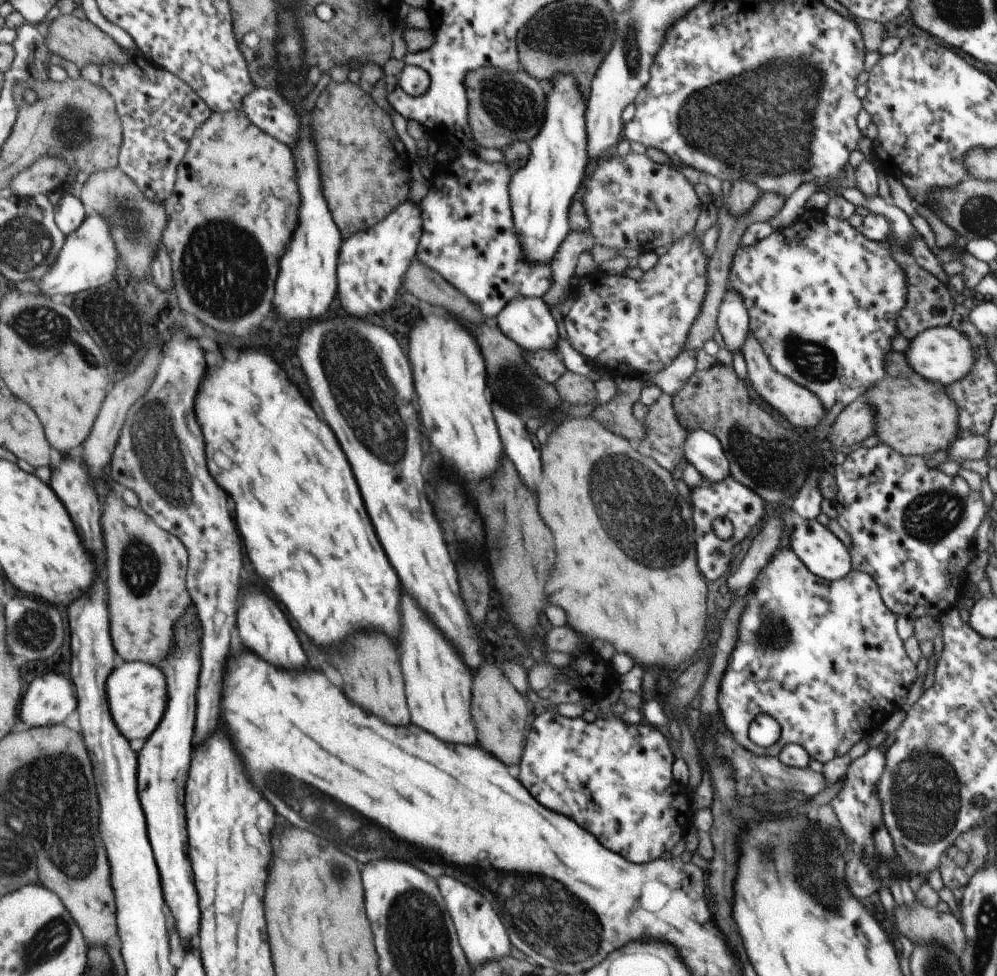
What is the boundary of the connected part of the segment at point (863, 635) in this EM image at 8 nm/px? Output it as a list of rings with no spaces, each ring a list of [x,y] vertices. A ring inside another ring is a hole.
[[[778,548],[773,552],[772,558],[767,566],[761,570],[760,575],[757,576],[756,580],[753,580],[750,588],[752,590],[751,594],[745,600],[743,614],[739,616],[737,642],[729,656],[729,660],[727,660],[727,668],[723,672],[723,676],[721,676],[717,694],[720,720],[723,721],[725,730],[731,734],[731,738],[739,746],[743,746],[753,756],[777,757],[780,755],[780,749],[784,748],[785,744],[797,744],[808,753],[811,760],[820,762],[823,765],[829,763],[829,760],[843,756],[857,740],[861,740],[863,736],[867,737],[867,734],[871,734],[875,728],[879,728],[883,724],[883,720],[895,710],[895,706],[897,706],[895,700],[899,700],[899,706],[903,705],[901,700],[907,698],[905,690],[911,688],[911,682],[915,678],[915,666],[907,657],[903,649],[903,643],[897,636],[895,616],[893,616],[893,620],[887,620],[887,614],[891,614],[891,612],[885,608],[884,602],[881,602],[883,598],[879,598],[880,592],[877,592],[877,584],[868,573],[853,570],[839,580],[822,580],[820,577],[815,577],[790,548]],[[760,713],[771,716],[780,727],[778,741],[769,747],[755,746],[747,738],[747,728],[749,728],[751,720]]]

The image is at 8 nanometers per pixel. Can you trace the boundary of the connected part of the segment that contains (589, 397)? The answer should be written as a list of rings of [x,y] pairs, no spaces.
[[[566,371],[555,380],[553,387],[560,394],[561,400],[571,405],[589,404],[595,407],[595,389],[586,376]]]

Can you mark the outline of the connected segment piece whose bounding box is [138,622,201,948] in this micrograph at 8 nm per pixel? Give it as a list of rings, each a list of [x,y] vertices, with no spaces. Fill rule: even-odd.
[[[181,622],[177,626],[177,636],[175,636],[175,648],[169,654],[169,658],[165,660],[163,673],[166,675],[169,690],[168,709],[165,712],[164,720],[161,722],[160,728],[146,739],[144,748],[139,753],[139,788],[141,788],[141,802],[145,804],[145,814],[149,816],[149,838],[153,840],[153,850],[157,852],[157,864],[161,864],[161,878],[163,878],[163,896],[169,900],[167,909],[172,925],[177,928],[183,948],[189,946],[189,940],[193,940],[199,934],[199,922],[201,922],[201,910],[199,910],[199,896],[197,896],[197,888],[195,888],[195,874],[193,874],[193,866],[191,866],[191,858],[189,858],[189,836],[187,836],[187,808],[185,808],[185,788],[187,788],[187,780],[189,780],[189,768],[191,768],[191,760],[193,760],[193,736],[195,736],[195,710],[197,710],[197,688],[199,688],[199,674],[201,674],[201,636],[199,632],[195,632],[197,628],[189,628],[189,626],[181,626]]]

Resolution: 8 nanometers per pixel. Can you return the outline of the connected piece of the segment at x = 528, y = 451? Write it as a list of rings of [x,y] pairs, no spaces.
[[[493,402],[493,408],[497,408],[497,424],[501,424],[501,440],[505,440],[505,456],[513,464],[517,464],[517,472],[521,472],[521,480],[529,484],[529,488],[535,486],[537,478],[541,476],[539,466],[539,442],[533,434],[525,430],[525,424],[517,414],[503,408],[501,404]]]

